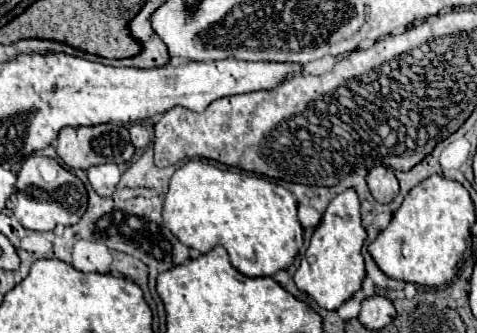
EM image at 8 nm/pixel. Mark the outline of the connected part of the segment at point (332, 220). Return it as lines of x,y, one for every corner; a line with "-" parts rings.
347,188
341,194
337,194
323,212
321,222
311,236
309,248
295,272
295,284
303,292
313,296
319,306
337,310
347,298
361,290
361,282
365,278
365,260
361,248
365,238
367,230
363,226
357,190

